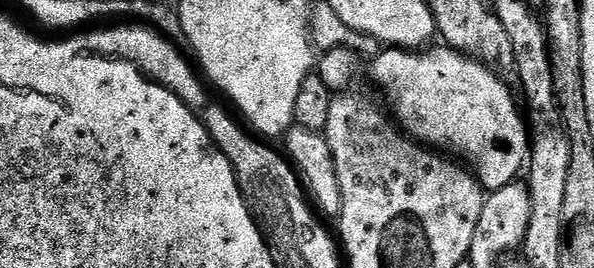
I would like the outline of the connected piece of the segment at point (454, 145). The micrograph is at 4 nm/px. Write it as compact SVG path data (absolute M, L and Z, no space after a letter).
M388 47L380 51L384 53L377 55L376 62L372 65L372 77L388 100L387 108L391 116L398 122L399 128L417 142L449 154L457 153L452 155L466 163L485 190L506 187L521 176L530 157L530 129L525 114L522 109L520 114L520 109L504 82L507 80L499 72L493 71L481 61L472 60L465 53L459 53L457 49L432 48L409 51Z

